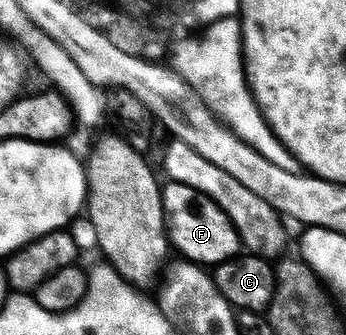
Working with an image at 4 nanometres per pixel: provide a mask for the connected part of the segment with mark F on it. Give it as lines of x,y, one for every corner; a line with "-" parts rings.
170,181
162,190
162,205
166,209
166,227
170,244
183,258
203,267
217,267
243,252
236,227
224,215
211,197
179,181

